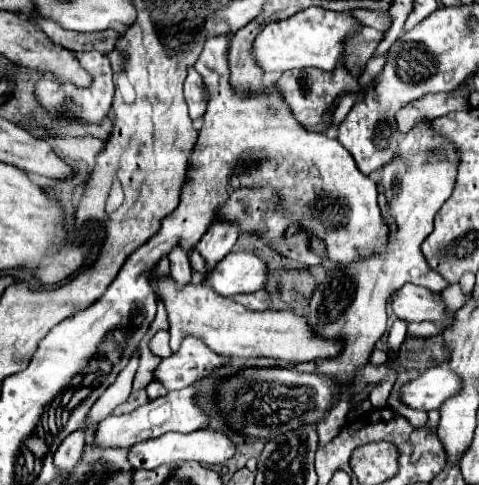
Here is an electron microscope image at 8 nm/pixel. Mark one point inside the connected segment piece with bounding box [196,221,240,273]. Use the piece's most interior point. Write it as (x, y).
(220, 238)

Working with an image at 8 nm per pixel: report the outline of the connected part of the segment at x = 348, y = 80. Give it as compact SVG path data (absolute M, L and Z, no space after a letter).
M342 67L334 69L332 73L318 71L318 69L292 69L280 77L278 87L280 87L286 103L292 107L294 117L308 131L318 131L318 133L324 133L326 129L330 129L330 125L332 125L332 111L330 109L334 109L334 105L338 105L336 99L344 93L358 93L362 89L358 79L354 79Z

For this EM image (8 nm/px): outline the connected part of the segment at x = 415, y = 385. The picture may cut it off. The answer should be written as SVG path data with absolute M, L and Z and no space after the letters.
M444 365L422 371L416 379L400 389L400 401L418 411L440 409L440 405L462 389L462 379Z

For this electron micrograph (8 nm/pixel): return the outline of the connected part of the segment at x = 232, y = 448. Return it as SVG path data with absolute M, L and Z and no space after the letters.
M198 429L192 433L170 433L170 435L162 435L158 439L148 439L146 443L138 443L134 447L130 447L130 463L136 469L154 469L158 465L166 465L166 463L184 463L184 461L196 461L204 467L210 465L222 465L224 461L232 459L236 453L236 445L230 439L228 433L224 431L214 431L214 429Z

